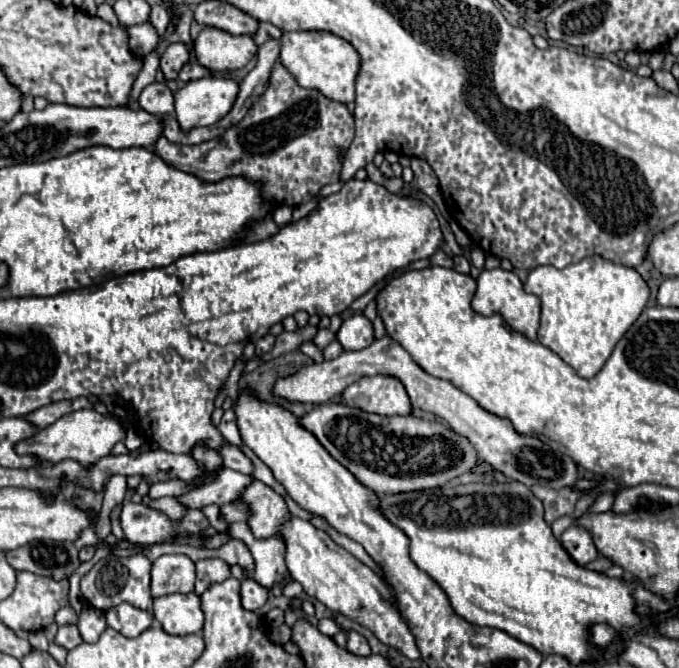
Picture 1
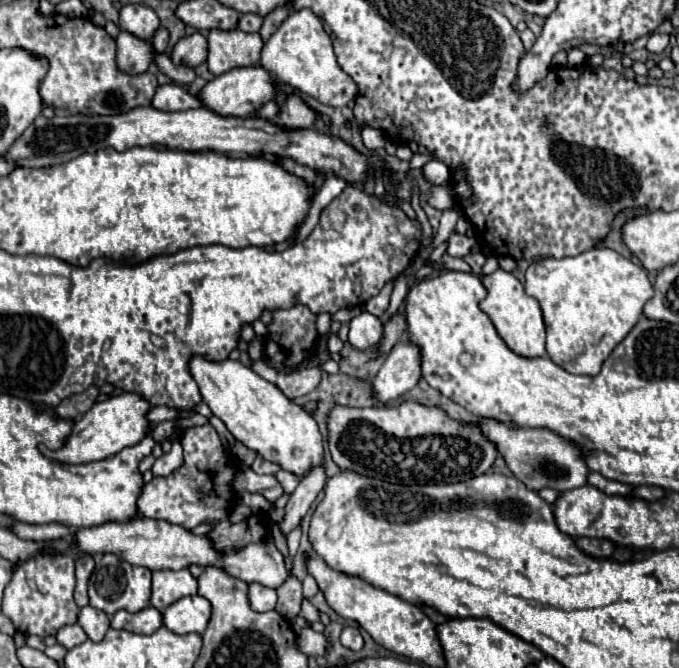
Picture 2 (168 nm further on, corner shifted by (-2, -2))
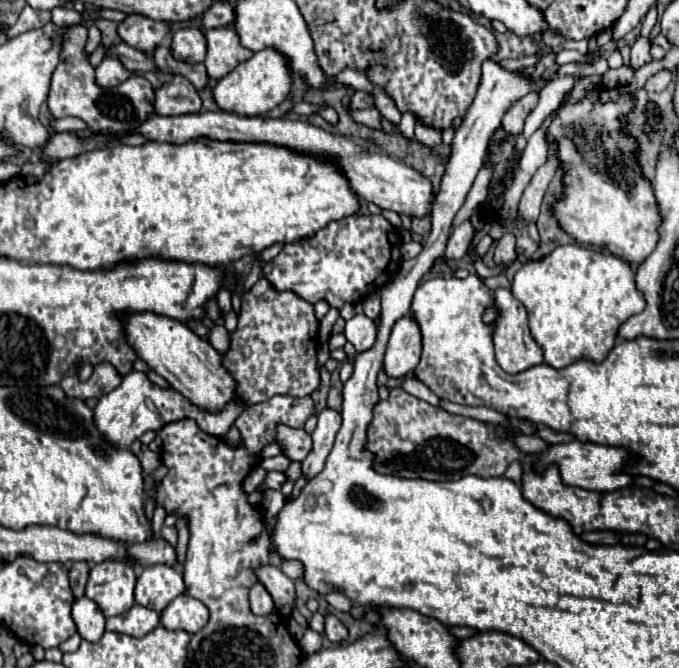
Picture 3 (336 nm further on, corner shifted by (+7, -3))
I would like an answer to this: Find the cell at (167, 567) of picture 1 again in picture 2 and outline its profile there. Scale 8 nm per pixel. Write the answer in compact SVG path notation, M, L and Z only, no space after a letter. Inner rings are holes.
M163 569L163 571L153 571L153 595L151 595L151 605L159 611L165 611L173 601L187 597L187 595L197 595L197 579L189 573L189 569Z

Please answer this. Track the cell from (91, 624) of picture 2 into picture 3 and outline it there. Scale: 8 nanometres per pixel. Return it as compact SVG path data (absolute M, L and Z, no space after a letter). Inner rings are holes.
M82 596L72 606L72 618L78 626L78 634L88 642L98 642L104 634L106 618L96 602Z

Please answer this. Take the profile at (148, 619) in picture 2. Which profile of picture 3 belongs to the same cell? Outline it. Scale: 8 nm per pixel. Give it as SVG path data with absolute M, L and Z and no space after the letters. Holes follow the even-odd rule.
M134 604L128 612L118 614L114 618L106 620L106 630L128 634L128 636L144 636L150 630L154 630L160 624L160 614L144 608L140 604Z

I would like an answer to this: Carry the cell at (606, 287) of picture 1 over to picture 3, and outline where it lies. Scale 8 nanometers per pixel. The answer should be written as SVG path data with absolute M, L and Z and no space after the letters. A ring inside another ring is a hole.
M558 246L540 262L526 262L514 276L512 294L524 304L530 318L532 338L544 350L544 362L554 368L566 368L576 360L602 362L616 342L618 328L632 314L644 310L644 296L638 292L634 282L634 270L618 256L594 252L582 246Z

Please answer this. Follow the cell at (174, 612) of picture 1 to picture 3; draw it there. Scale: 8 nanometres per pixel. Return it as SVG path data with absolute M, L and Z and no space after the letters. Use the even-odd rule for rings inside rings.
M180 594L164 608L160 620L168 630L186 630L188 634L196 634L208 622L208 608L190 594Z

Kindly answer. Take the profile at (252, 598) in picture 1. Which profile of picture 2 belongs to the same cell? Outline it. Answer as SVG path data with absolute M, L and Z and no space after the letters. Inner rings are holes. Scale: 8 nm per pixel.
M249 583L249 603L253 611L271 611L277 603L277 593L261 583Z

